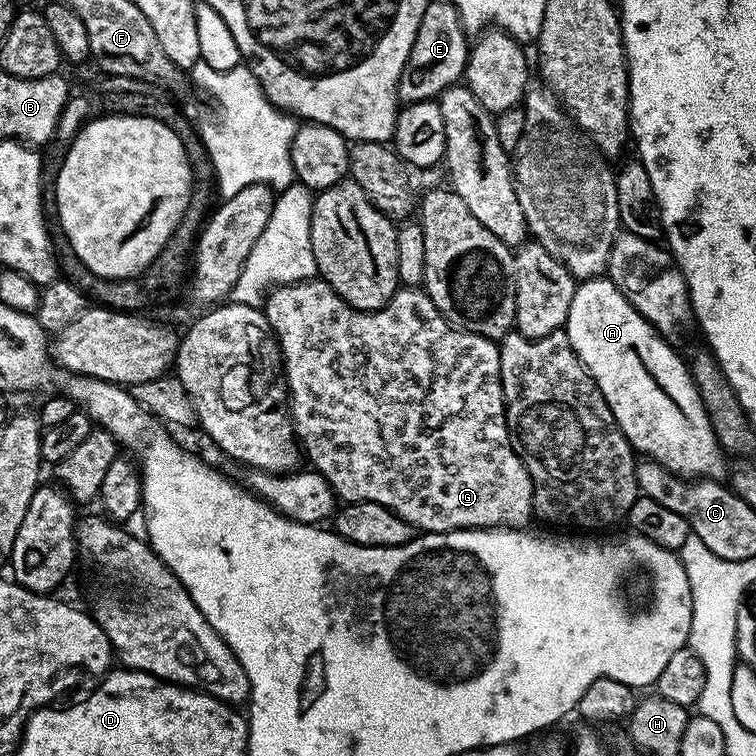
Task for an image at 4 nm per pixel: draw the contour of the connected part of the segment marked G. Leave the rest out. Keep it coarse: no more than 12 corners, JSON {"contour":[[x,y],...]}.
{"contour":[[420,286],[263,305],[303,455],[413,529],[519,528],[499,343]]}

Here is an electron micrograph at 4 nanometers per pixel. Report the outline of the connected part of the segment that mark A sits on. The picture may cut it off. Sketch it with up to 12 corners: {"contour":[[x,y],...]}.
{"contour":[[612,280],[566,331],[622,434],[676,476],[725,479],[687,363]]}

